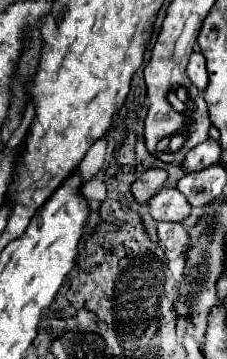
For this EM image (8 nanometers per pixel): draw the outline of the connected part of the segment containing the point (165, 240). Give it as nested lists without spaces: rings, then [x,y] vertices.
[[[157,222],[157,236],[161,242],[161,248],[167,258],[183,258],[183,250],[187,248],[187,230],[181,224],[169,224],[169,222]]]

